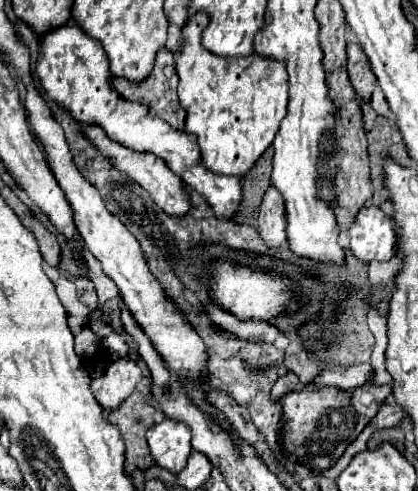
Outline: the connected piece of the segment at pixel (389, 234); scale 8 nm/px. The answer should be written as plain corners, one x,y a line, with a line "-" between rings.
365,205
361,207
357,221
347,231
349,249
357,259
371,261
389,261
397,253
397,235
393,221
377,207

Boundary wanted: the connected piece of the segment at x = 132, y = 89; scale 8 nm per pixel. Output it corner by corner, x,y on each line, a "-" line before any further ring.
161,47
157,53
157,61
155,67
151,71
151,75
139,83
131,83
129,79
123,77
115,77
113,79
115,89
119,91
119,95
123,95
125,99
131,101
139,101
139,103
149,103
149,111
151,115
161,117
163,121
167,121
171,127
175,129
183,129
185,127
185,109
179,105
177,101
177,71
175,71
175,55
167,49

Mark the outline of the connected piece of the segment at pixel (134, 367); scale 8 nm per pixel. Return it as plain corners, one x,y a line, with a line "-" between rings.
117,357
101,375
91,383
91,391
101,407
117,409
141,381
143,373
133,357

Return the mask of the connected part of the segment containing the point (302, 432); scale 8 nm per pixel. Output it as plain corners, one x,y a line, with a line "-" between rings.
307,383
299,391
285,393
279,401
283,403
283,447
285,451
297,455
299,463
309,471
321,473
337,463
337,459
345,453
347,445
357,439
357,435
369,425
369,421
377,415
383,401
391,395
391,385
361,385
357,389
339,389
339,387
317,387

